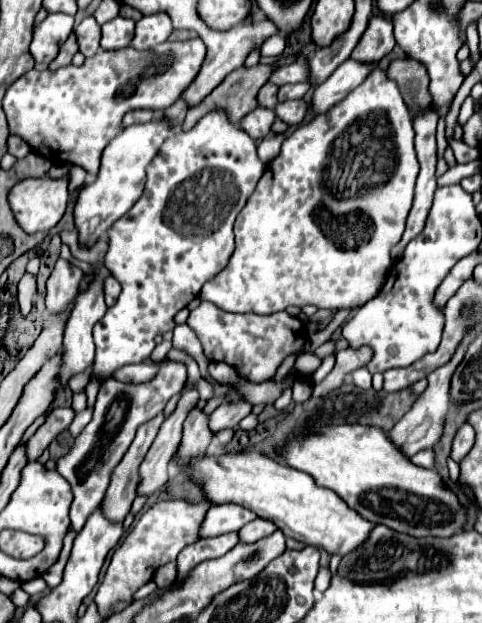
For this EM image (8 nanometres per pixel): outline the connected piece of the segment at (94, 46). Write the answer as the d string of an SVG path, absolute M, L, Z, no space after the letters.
M87 17L83 19L77 27L75 27L77 39L79 39L79 51L85 57L91 57L99 51L99 39L101 39L101 27L95 21L95 17Z

